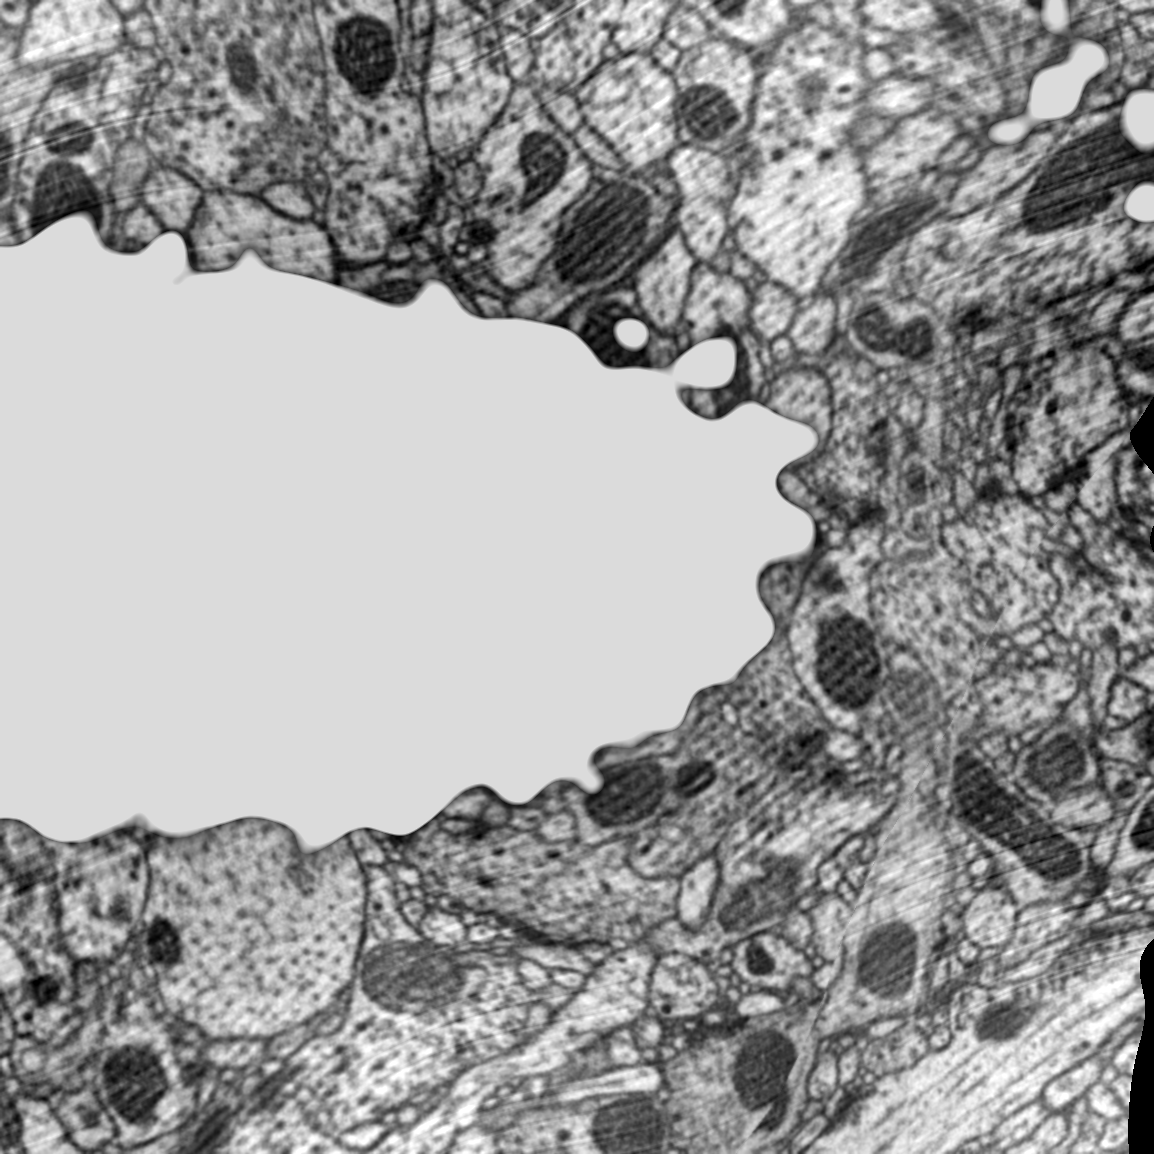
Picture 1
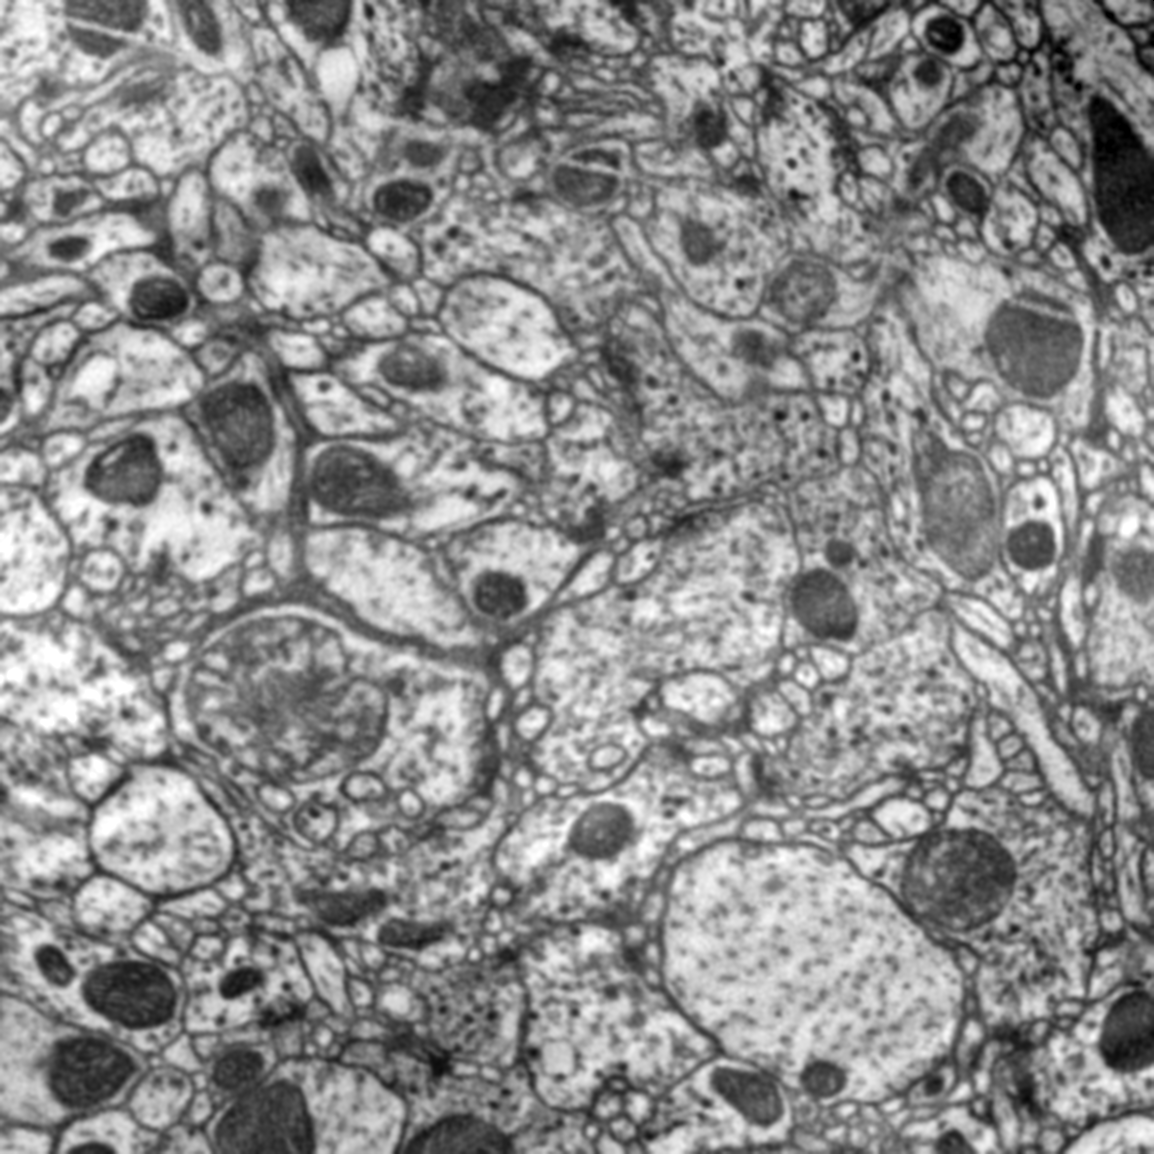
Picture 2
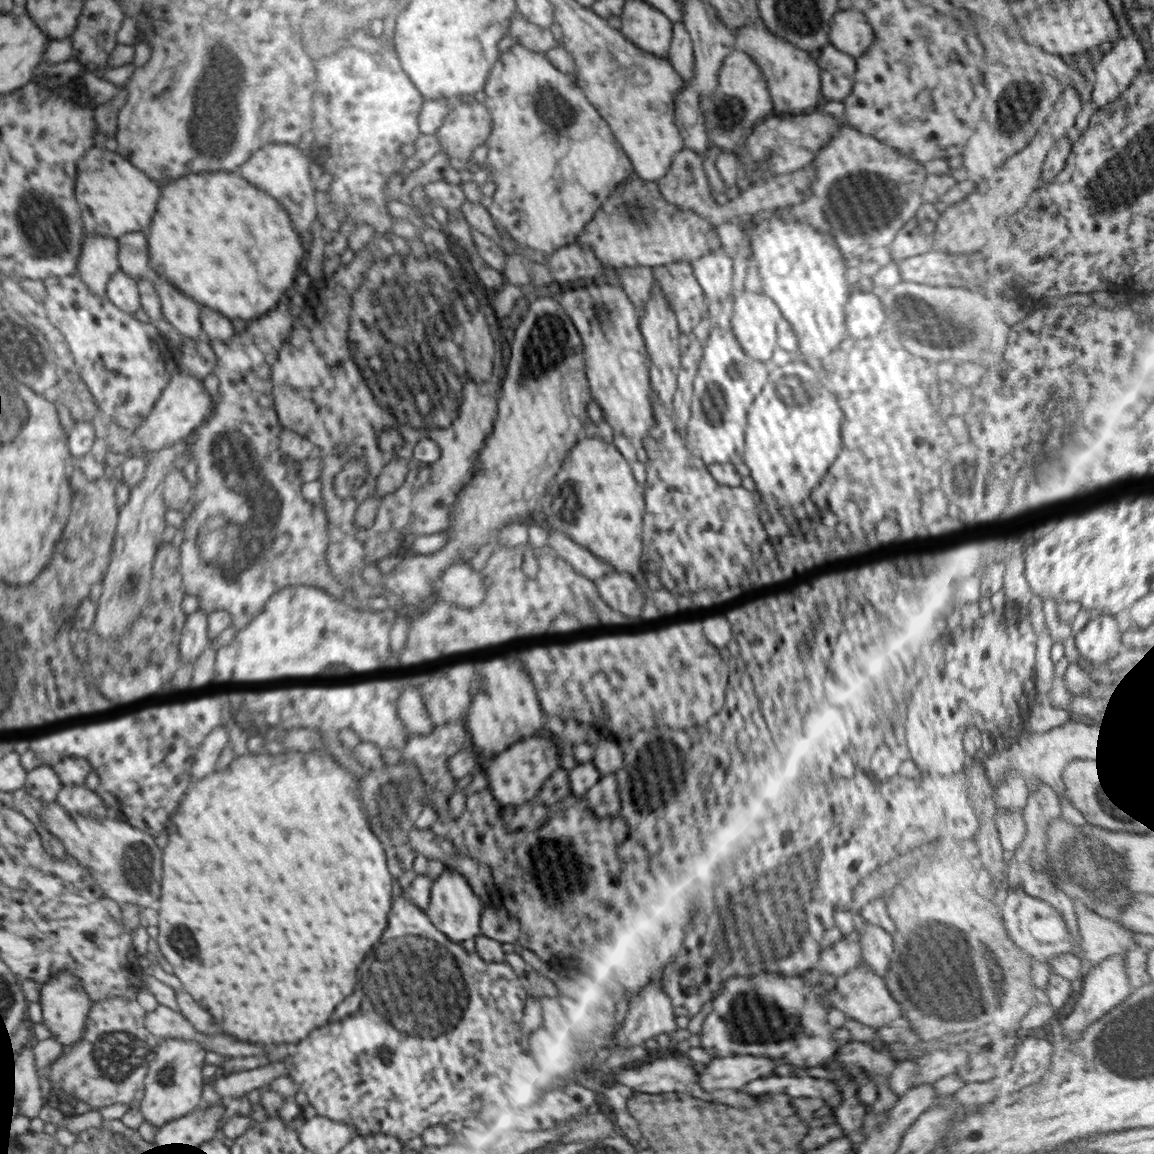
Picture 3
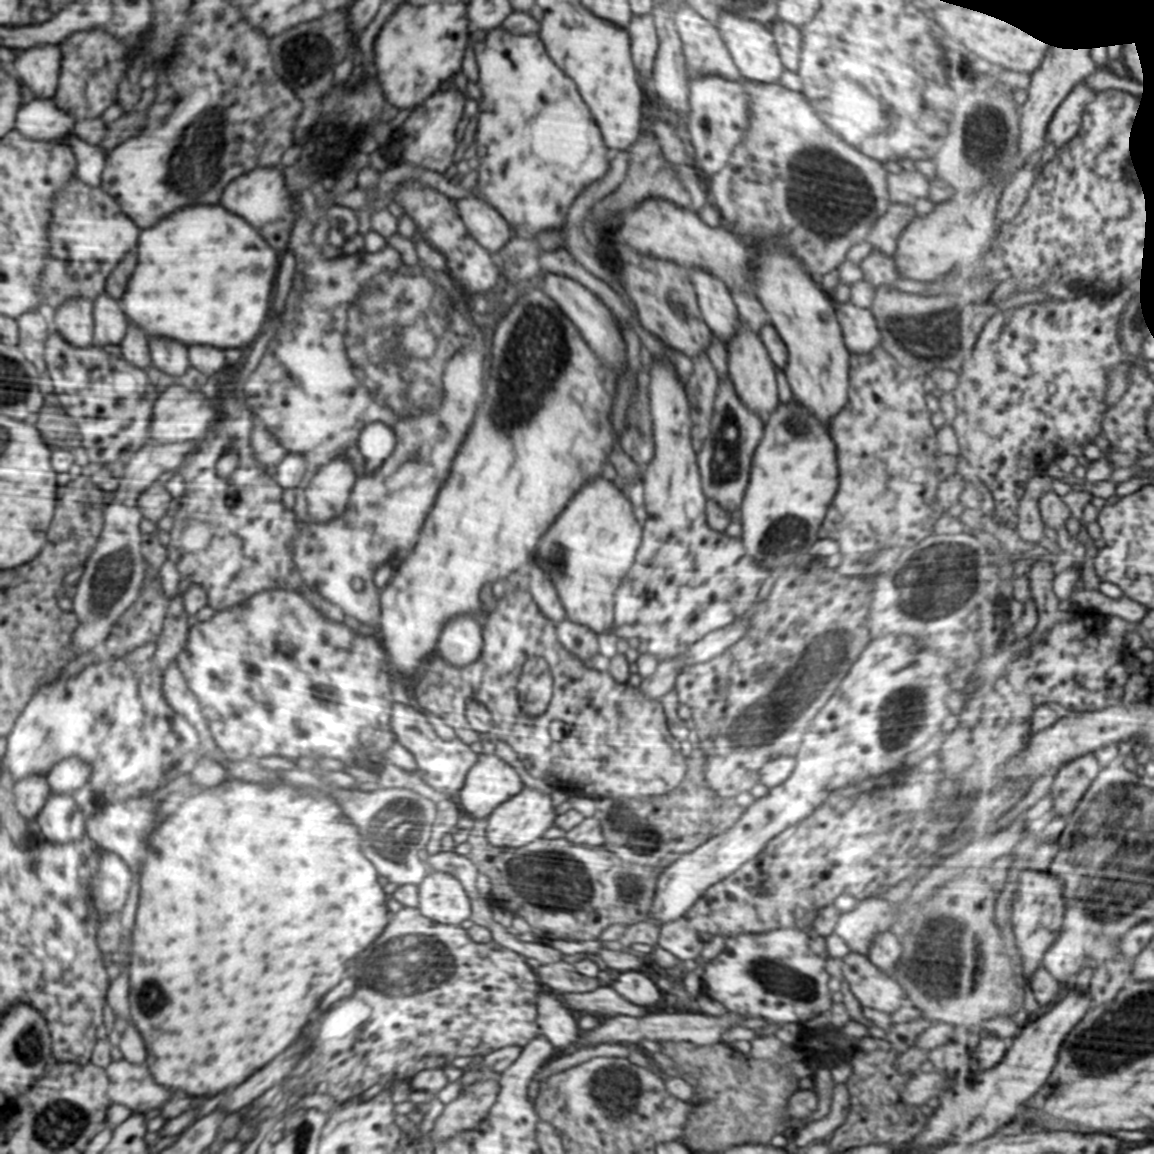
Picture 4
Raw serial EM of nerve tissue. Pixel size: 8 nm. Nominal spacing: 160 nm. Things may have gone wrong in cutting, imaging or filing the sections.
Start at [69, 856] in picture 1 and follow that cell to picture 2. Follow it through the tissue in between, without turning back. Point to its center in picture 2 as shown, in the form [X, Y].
[729, 1103]

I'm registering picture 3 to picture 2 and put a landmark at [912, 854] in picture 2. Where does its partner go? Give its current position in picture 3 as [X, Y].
[422, 939]

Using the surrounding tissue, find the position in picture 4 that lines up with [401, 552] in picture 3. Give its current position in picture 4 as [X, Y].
[390, 572]

